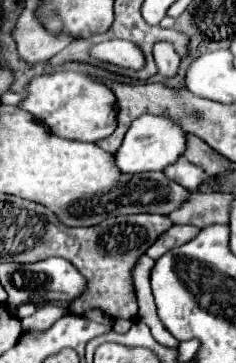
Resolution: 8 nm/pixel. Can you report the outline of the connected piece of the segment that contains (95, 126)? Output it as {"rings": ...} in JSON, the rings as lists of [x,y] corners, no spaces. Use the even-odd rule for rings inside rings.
{"rings":[[[53,72],[37,76],[27,86],[23,100],[25,110],[39,118],[53,134],[79,142],[99,142],[111,136],[117,128],[117,98],[113,90],[99,80],[79,72]]]}

